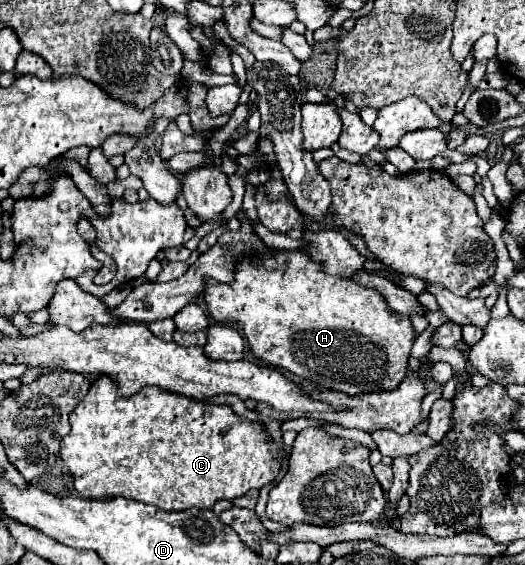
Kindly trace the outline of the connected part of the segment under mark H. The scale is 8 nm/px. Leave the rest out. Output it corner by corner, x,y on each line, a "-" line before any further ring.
276,251
264,257
244,257
238,261
236,279
232,283
208,279
204,299
212,319
236,327
248,339
250,351
258,359
326,389
346,395
394,391
406,377
410,349
414,345
414,327
408,315
394,313
378,291
356,285
352,279
328,275
324,267
312,261
304,251

